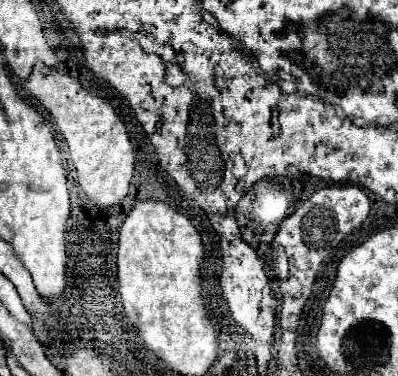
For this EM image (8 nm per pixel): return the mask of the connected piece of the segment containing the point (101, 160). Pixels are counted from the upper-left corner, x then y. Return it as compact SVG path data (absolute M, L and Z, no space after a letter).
M36 63L30 79L24 81L24 89L34 95L54 117L56 127L70 147L78 183L88 199L100 209L110 209L112 205L120 203L128 195L130 179L134 173L134 149L114 107L106 99L88 93L70 75L50 69L42 63Z

